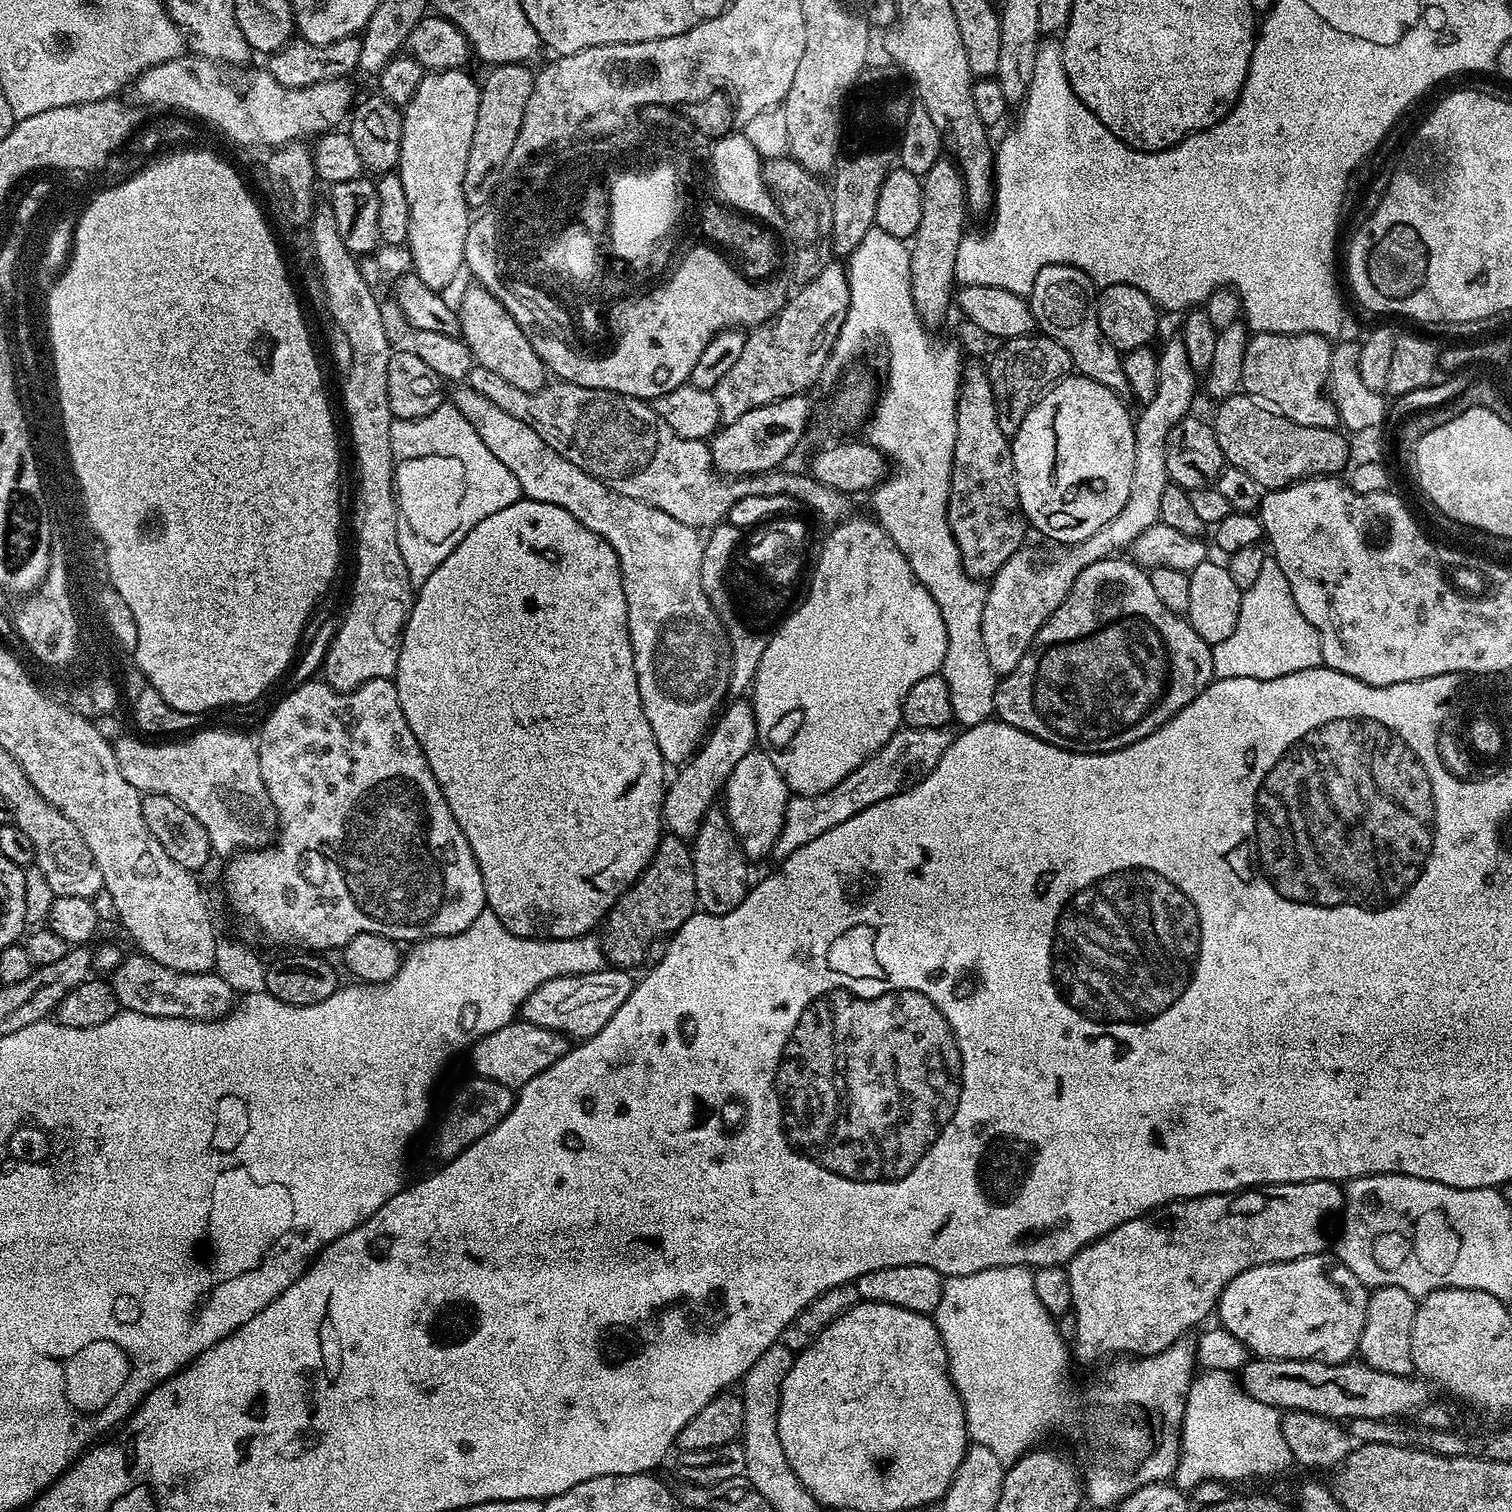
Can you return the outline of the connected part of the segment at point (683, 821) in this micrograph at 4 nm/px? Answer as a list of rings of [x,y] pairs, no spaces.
[[[736,698],[731,702],[715,719],[696,755],[690,761],[684,762],[677,771],[679,774],[673,781],[672,779],[669,781],[665,789],[663,823],[671,835],[687,840],[695,837],[700,825],[703,824],[704,816],[713,807],[714,798],[717,799],[723,791],[724,784],[733,773],[734,767],[738,766],[750,752],[755,751],[759,743],[757,720],[751,703],[744,698]]]

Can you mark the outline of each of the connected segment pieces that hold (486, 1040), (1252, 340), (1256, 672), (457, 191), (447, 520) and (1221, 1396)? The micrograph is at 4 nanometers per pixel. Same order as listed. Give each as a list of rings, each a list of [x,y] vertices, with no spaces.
[[[515,1019],[511,1024],[502,1026],[502,1030],[494,1030],[494,1034],[486,1034],[476,1041],[470,1049],[472,1055],[472,1072],[483,1076],[486,1080],[502,1082],[502,1086],[519,1090],[530,1082],[542,1070],[554,1066],[558,1058],[562,1058],[570,1047],[569,1037],[561,1032],[546,1030],[542,1026],[528,1024],[522,1019]]]
[[[1257,332],[1249,335],[1246,358],[1242,358],[1240,383],[1247,395],[1271,406],[1281,416],[1298,422],[1298,426],[1336,428],[1336,405],[1326,395],[1328,371],[1333,345],[1329,337],[1318,334],[1274,334]]]
[[[1267,558],[1262,562],[1262,570],[1254,584],[1242,592],[1240,609],[1238,610],[1238,626],[1234,626],[1234,634],[1226,638],[1226,642],[1212,645],[1212,675],[1215,679],[1226,678],[1282,678],[1282,674],[1294,674],[1302,670],[1318,668],[1324,664],[1322,658],[1322,642],[1318,630],[1306,622],[1302,610],[1298,610],[1298,602],[1294,602],[1294,594],[1290,594],[1290,582],[1286,582],[1286,574],[1282,574],[1282,566],[1274,559]]]
[[[455,68],[454,70],[446,70],[445,72],[428,72],[422,78],[422,82],[418,82],[418,90],[414,90],[414,98],[410,98],[408,104],[403,105],[402,115],[404,125],[402,126],[402,150],[400,151],[400,167],[398,169],[402,178],[402,190],[406,190],[406,202],[410,202],[410,230],[408,231],[408,243],[406,251],[412,255],[411,267],[418,274],[418,278],[422,278],[422,282],[426,282],[426,286],[430,286],[435,292],[443,293],[444,288],[448,288],[456,280],[460,268],[465,267],[464,263],[464,247],[466,246],[466,238],[470,221],[470,209],[466,202],[466,194],[462,194],[462,178],[466,174],[466,158],[470,158],[470,142],[474,138],[474,122],[478,122],[478,98],[480,97],[480,84],[472,76],[467,76],[467,71]]]
[[[450,402],[441,404],[434,414],[417,420],[393,419],[390,426],[390,442],[396,465],[396,505],[398,506],[398,546],[402,562],[406,562],[406,574],[410,574],[413,589],[419,590],[446,562],[446,558],[490,514],[498,514],[506,506],[521,499],[518,478],[494,458],[486,442],[476,433],[476,427]]]
[[[1220,1369],[1201,1371],[1188,1387],[1188,1397],[1184,1402],[1184,1418],[1180,1422],[1180,1454],[1174,1475],[1176,1487],[1191,1489],[1197,1480],[1233,1482],[1248,1480],[1251,1476],[1272,1476],[1283,1468],[1293,1467],[1290,1446],[1286,1446],[1286,1438],[1282,1438],[1281,1415],[1281,1409],[1266,1406],[1266,1402],[1258,1402],[1258,1398],[1250,1398],[1233,1373]]]

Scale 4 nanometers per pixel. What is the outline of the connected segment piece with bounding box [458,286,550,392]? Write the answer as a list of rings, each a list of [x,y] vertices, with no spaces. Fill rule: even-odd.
[[[475,287],[466,289],[458,303],[460,336],[472,351],[473,361],[486,366],[486,370],[491,370],[501,378],[506,378],[506,382],[518,386],[518,390],[537,392],[545,387],[549,383],[550,373],[534,350],[530,338],[526,338],[521,321],[514,315],[513,309],[492,295],[487,288]]]

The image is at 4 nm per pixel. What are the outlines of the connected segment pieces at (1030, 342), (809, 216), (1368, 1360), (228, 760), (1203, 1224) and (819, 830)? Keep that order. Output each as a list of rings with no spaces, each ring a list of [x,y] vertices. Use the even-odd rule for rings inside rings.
[[[1043,334],[1016,336],[1013,340],[1004,341],[1001,349],[990,356],[986,367],[996,399],[998,426],[1002,429],[1002,434],[1009,438],[1018,434],[1022,418],[1026,418],[1026,414],[1039,402],[1040,397],[1073,371],[1070,354],[1066,354],[1066,350],[1058,346],[1058,342]]]
[[[791,155],[779,156],[773,160],[764,160],[764,180],[769,192],[777,201],[778,210],[786,217],[789,231],[796,238],[797,281],[813,280],[833,259],[832,238],[832,193],[824,186],[824,180],[810,170],[806,170]]]
[[[1382,1286],[1371,1289],[1366,1306],[1366,1322],[1362,1326],[1358,1356],[1361,1361],[1374,1370],[1399,1376],[1413,1375],[1412,1367],[1412,1331],[1417,1297],[1406,1294],[1398,1286]]]
[[[202,728],[171,742],[143,744],[130,736],[115,741],[113,748],[118,770],[122,770],[122,778],[126,778],[126,782],[130,782],[130,786],[142,794],[166,794],[190,810],[190,814],[194,814],[194,818],[206,826],[206,834],[210,834],[210,846],[217,857],[228,858],[241,850],[269,847],[277,835],[278,821],[276,807],[266,790],[266,782],[262,782],[257,741],[232,728]]]
[[[1311,1180],[1310,1182],[1294,1182],[1293,1184],[1266,1184],[1257,1186],[1255,1188],[1245,1188],[1239,1192],[1219,1192],[1213,1196],[1195,1196],[1189,1200],[1173,1200],[1171,1204],[1164,1204],[1160,1208],[1155,1208],[1154,1211],[1146,1213],[1144,1216],[1134,1218],[1130,1222],[1122,1222],[1122,1226],[1118,1226],[1114,1230],[1110,1230],[1105,1236],[1100,1236],[1093,1244],[1088,1244],[1078,1254],[1074,1254],[1074,1258],[1068,1261],[1066,1269],[1068,1271],[1070,1282],[1070,1298],[1072,1299],[1071,1311],[1076,1314],[1076,1348],[1074,1344],[1074,1356],[1080,1360],[1100,1360],[1103,1356],[1110,1356],[1109,1358],[1139,1358],[1142,1356],[1156,1356],[1162,1350],[1166,1350],[1170,1346],[1177,1344],[1179,1340],[1185,1339],[1189,1334],[1191,1328],[1199,1329],[1205,1323],[1204,1319],[1208,1315],[1217,1311],[1220,1295],[1222,1290],[1226,1290],[1226,1286],[1230,1286],[1230,1282],[1234,1282],[1234,1278],[1238,1278],[1238,1274],[1242,1274],[1246,1270],[1250,1270],[1254,1266],[1262,1266],[1263,1264],[1277,1264],[1278,1262],[1290,1262],[1298,1258],[1306,1258],[1307,1256],[1318,1256],[1325,1251],[1324,1248],[1324,1223],[1335,1214],[1336,1211],[1345,1207],[1346,1201],[1341,1188],[1341,1185],[1335,1180]]]
[[[901,727],[899,732],[882,746],[858,770],[854,770],[838,786],[826,790],[817,796],[793,795],[786,806],[784,825],[778,834],[771,855],[783,858],[794,854],[806,842],[818,838],[818,834],[826,834],[838,822],[846,822],[853,812],[866,810],[866,806],[874,806],[874,802],[882,802],[882,798],[890,798],[894,794],[912,788],[922,778],[926,778],[938,766],[946,747],[945,733],[938,728],[910,728]]]

